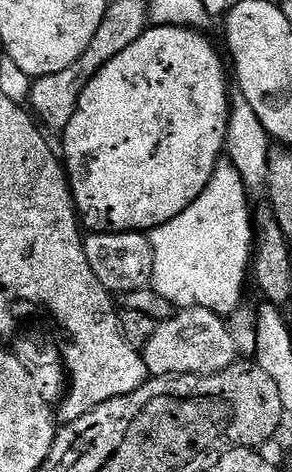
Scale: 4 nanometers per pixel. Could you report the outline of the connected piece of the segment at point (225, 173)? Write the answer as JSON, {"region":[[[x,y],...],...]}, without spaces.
{"region":[[[229,160],[219,161],[218,166],[214,169],[212,180],[208,184],[208,188],[204,188],[204,192],[200,196],[196,196],[196,200],[188,208],[184,208],[184,212],[180,212],[180,216],[176,216],[168,224],[157,226],[155,230],[149,231],[148,237],[152,248],[154,249],[154,267],[152,268],[152,280],[150,286],[160,296],[164,296],[164,300],[168,300],[175,308],[185,308],[188,306],[203,306],[212,312],[223,316],[229,316],[243,305],[244,298],[242,293],[246,290],[246,278],[248,282],[248,275],[252,270],[252,251],[254,249],[254,223],[252,221],[252,205],[246,199],[248,189],[241,178],[240,172],[236,170]]]}

